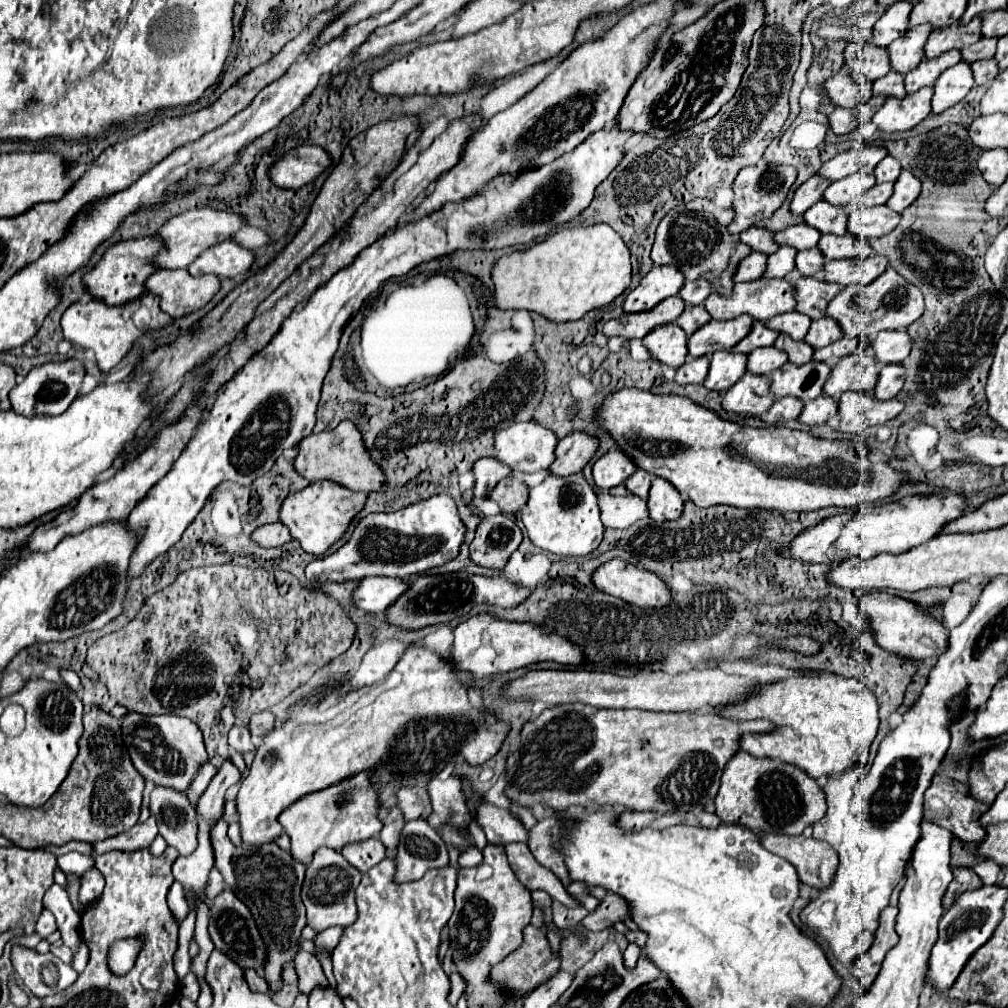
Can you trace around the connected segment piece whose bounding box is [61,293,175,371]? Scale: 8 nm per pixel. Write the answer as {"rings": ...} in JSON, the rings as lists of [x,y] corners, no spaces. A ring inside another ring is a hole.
{"rings":[[[143,295],[139,297],[137,301],[131,301],[131,303],[125,303],[125,305],[107,305],[105,301],[101,299],[89,299],[87,303],[79,303],[75,301],[61,317],[61,329],[63,329],[63,337],[71,343],[71,345],[77,345],[77,347],[83,347],[83,349],[91,349],[95,351],[95,357],[97,357],[97,365],[101,371],[109,371],[113,369],[129,351],[131,351],[131,345],[143,335],[141,329],[135,327],[133,323],[133,311],[135,307],[147,307],[151,311],[151,331],[155,329],[161,329],[165,325],[171,325],[175,323],[175,319],[171,319],[167,313],[163,313],[159,309],[159,297],[155,295]]]}

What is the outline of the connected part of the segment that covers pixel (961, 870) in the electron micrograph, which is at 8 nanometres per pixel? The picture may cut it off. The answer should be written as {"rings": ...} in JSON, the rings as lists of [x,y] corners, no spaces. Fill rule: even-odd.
{"rings":[[[957,867],[953,869],[953,881],[949,883],[945,895],[943,895],[943,909],[949,909],[957,897],[965,891],[975,891],[983,887],[979,875],[975,875],[975,871],[971,867]]]}

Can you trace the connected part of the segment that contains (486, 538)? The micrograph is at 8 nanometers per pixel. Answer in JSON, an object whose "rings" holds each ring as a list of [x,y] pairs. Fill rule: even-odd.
{"rings":[[[497,513],[477,525],[475,539],[469,545],[471,559],[489,569],[503,569],[507,557],[519,547],[523,535],[511,515]]]}

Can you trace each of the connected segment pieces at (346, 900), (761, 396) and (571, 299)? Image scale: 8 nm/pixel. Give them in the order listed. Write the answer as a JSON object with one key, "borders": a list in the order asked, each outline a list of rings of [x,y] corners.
{"borders":[[[[317,849],[311,865],[307,865],[307,875],[303,881],[303,903],[307,907],[307,925],[315,931],[323,931],[333,925],[347,927],[355,923],[355,889],[361,881],[359,869],[355,869],[337,849]]],[[[745,373],[727,393],[723,393],[723,407],[731,413],[747,413],[761,415],[773,405],[775,397],[771,397],[771,379],[755,377],[753,373]]],[[[607,223],[587,227],[563,225],[541,243],[497,259],[491,275],[495,283],[495,305],[499,309],[529,309],[551,321],[575,321],[581,319],[587,311],[611,303],[631,285],[631,253],[619,233],[615,233],[615,229],[611,229]]]]}

